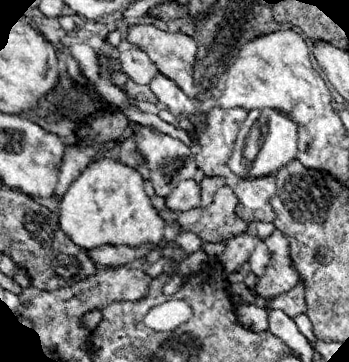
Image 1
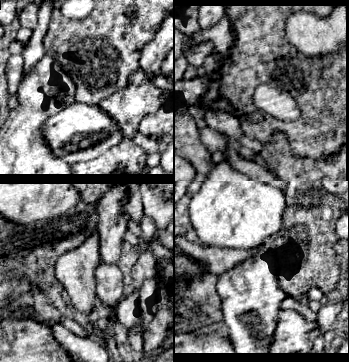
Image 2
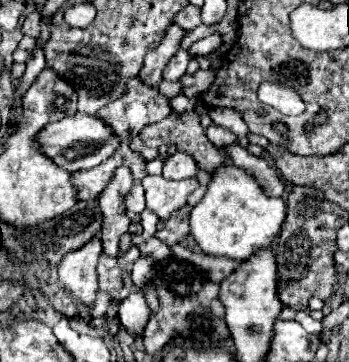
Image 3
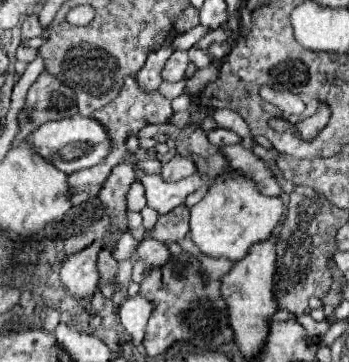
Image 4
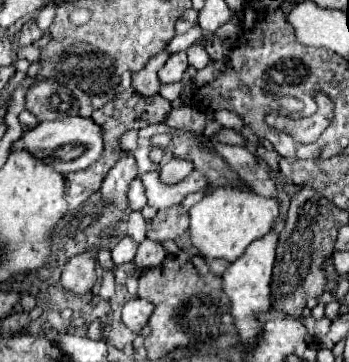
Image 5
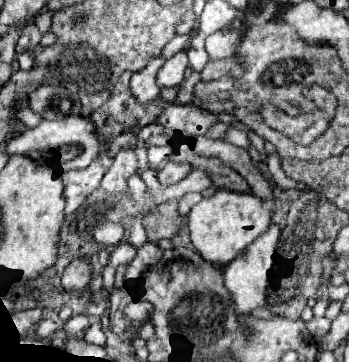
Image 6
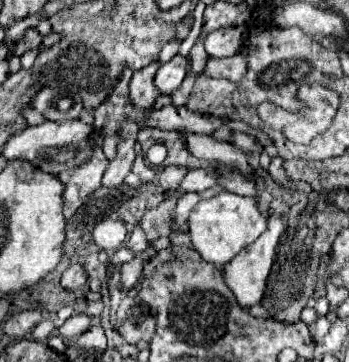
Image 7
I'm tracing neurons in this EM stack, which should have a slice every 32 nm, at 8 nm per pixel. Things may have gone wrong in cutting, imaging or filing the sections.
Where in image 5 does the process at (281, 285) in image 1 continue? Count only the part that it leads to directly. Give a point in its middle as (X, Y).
(146, 83)

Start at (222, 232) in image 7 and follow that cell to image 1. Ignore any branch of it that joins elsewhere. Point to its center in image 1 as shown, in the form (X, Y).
(106, 204)

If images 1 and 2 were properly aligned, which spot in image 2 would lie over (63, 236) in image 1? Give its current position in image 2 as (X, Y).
(287, 220)

